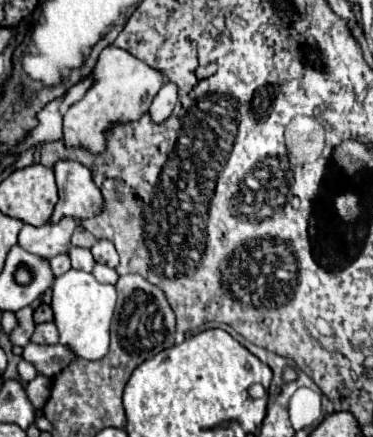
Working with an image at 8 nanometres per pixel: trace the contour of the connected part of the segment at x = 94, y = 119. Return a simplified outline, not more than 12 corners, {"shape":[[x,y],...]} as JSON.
{"shape":[[119,47],[63,115],[67,145],[105,149],[113,121],[139,119],[167,77]]}

